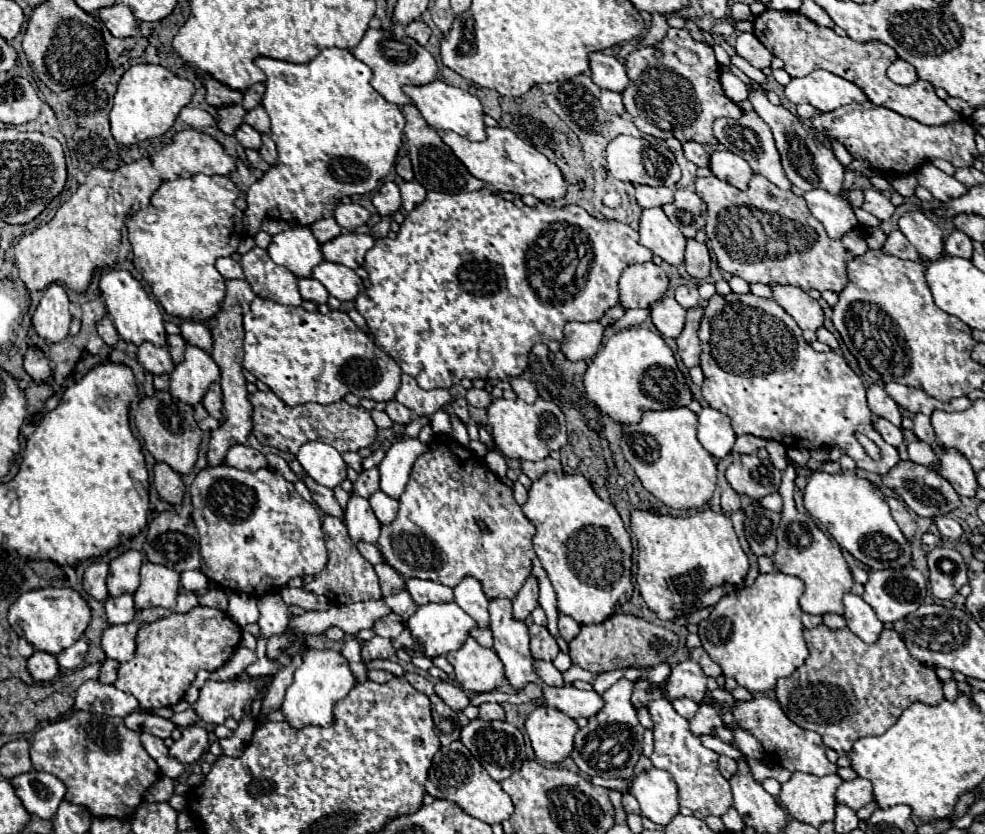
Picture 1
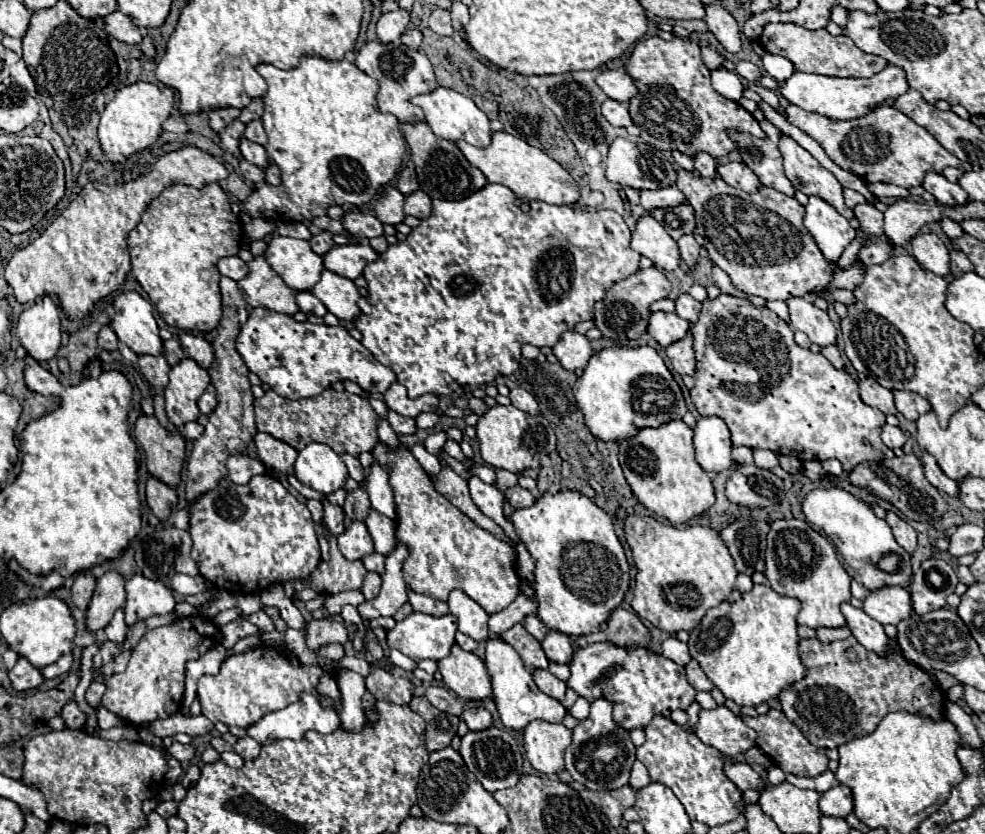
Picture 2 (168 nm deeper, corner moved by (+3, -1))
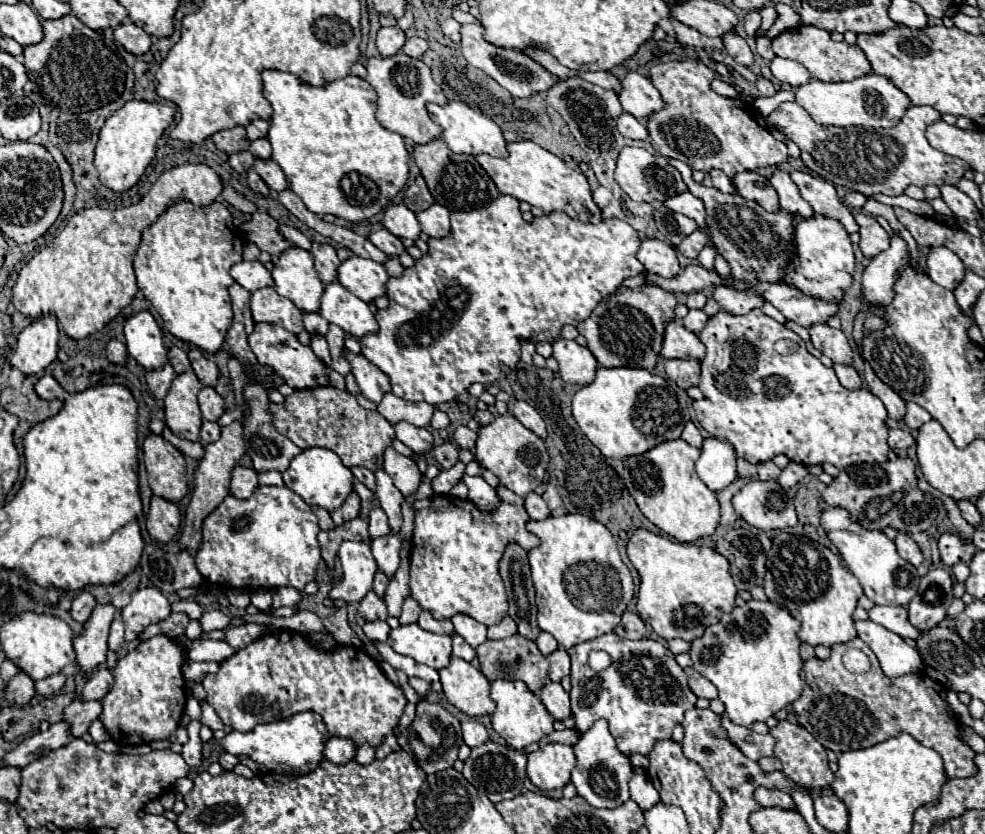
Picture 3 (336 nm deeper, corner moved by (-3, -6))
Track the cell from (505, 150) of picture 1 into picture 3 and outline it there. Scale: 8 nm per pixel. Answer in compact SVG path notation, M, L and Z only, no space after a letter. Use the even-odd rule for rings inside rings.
M524 140L524 142L510 142L508 144L508 158L492 158L488 154L478 154L478 164L488 172L502 194L514 196L516 200L524 200L534 208L542 208L544 214L564 212L574 220L600 224L602 210L594 204L588 180L582 172L572 170L564 164L562 158L554 156L552 152L540 148L538 144Z

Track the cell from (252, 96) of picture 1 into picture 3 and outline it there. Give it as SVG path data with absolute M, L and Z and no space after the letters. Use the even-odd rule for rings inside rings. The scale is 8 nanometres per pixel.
M254 120L252 124L246 126L248 132L248 140L258 140L258 138L266 138L268 136L268 128L270 124L266 120Z

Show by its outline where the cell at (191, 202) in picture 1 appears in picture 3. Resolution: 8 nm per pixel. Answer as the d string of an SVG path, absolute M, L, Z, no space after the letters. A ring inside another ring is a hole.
M178 202L170 206L150 228L142 234L142 244L134 256L134 274L138 280L138 288L146 296L146 300L156 308L162 318L162 326L188 344L198 346L202 352L216 354L226 338L226 332L232 324L232 306L228 288L234 284L230 276L230 268L242 260L242 248L246 238L238 234L232 224L232 214L220 202L210 206L194 206L190 202Z

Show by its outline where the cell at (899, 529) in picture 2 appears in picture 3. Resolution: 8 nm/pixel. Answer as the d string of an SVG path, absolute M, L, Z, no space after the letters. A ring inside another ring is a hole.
M898 532L898 536L896 536L894 542L896 542L896 548L898 548L898 554L900 554L906 562L914 564L916 568L922 564L922 552L920 552L918 544L916 544L908 534Z

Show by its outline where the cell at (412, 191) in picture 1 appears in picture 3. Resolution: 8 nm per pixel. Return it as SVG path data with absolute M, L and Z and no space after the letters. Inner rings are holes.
M432 204L428 210L416 216L422 226L422 232L428 234L430 238L444 238L450 234L450 210L448 208L440 204Z

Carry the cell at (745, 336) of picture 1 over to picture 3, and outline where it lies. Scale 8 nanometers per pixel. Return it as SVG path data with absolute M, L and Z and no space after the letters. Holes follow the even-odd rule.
M756 308L746 316L718 312L708 320L706 328L698 334L698 338L706 346L706 356L702 360L702 378L698 384L704 398L700 402L694 402L694 412L700 426L710 436L732 444L736 458L744 458L750 464L760 464L772 460L776 454L786 454L792 462L804 466L830 462L838 470L860 462L886 462L888 428L884 420L888 418L888 414L884 404L864 388L860 392L848 392L838 382L834 370L822 366L822 362L806 350L806 344L798 334L778 324L762 310ZM782 338L796 342L798 350L786 356L778 354L774 350L774 344Z

